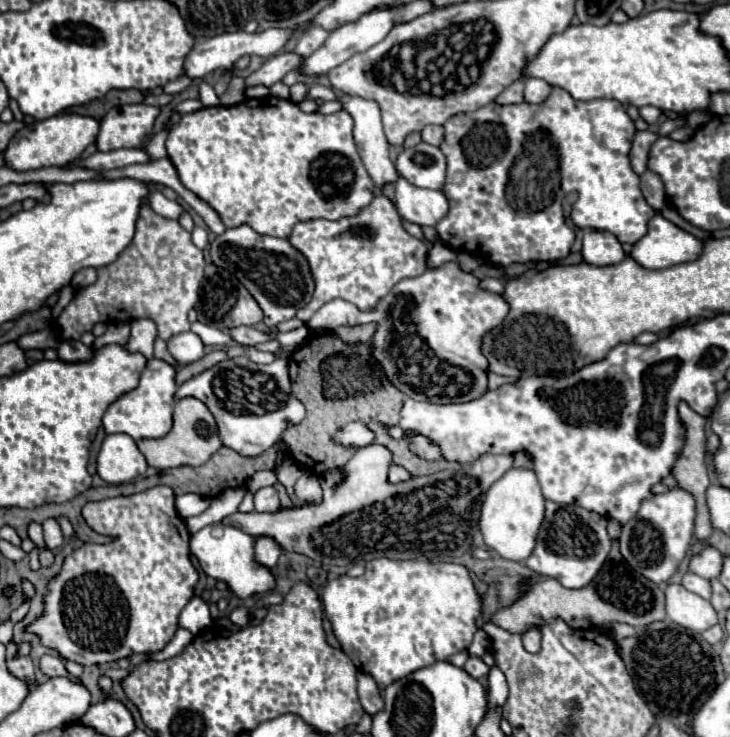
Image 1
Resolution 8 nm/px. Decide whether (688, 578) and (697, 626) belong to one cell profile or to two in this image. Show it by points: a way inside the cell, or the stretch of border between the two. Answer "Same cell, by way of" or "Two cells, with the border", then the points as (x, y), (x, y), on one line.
Two cells, with the border (680, 582), (683, 584), (683, 587), (691, 591), (691, 593), (696, 593), (697, 595), (703, 597), (703, 599), (710, 600)

